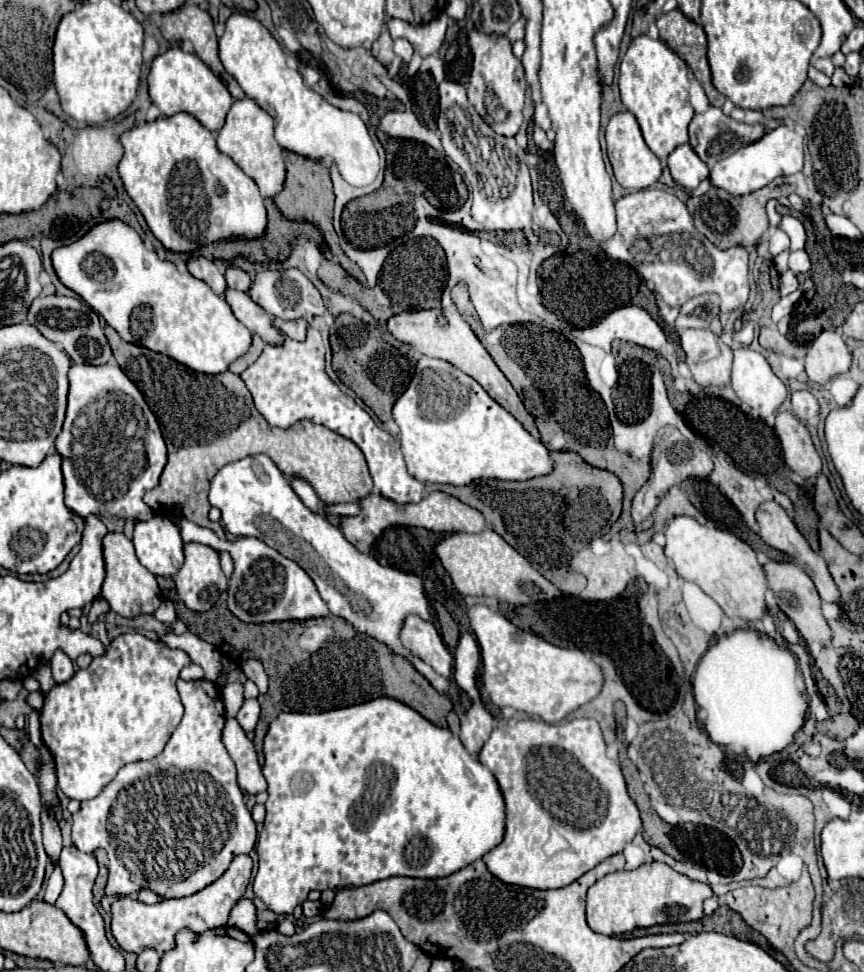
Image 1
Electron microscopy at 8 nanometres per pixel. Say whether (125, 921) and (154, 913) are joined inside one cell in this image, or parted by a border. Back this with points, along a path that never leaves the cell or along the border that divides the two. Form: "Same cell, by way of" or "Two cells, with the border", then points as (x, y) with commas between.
Same cell, by way of (139, 912)

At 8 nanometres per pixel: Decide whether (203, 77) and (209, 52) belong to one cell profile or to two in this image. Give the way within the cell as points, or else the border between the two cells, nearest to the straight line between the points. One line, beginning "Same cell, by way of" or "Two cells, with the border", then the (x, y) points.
Two cells, with the border (194, 53), (225, 83), (225, 86), (229, 89), (229, 92), (231, 93), (231, 96), (234, 98), (234, 100)

